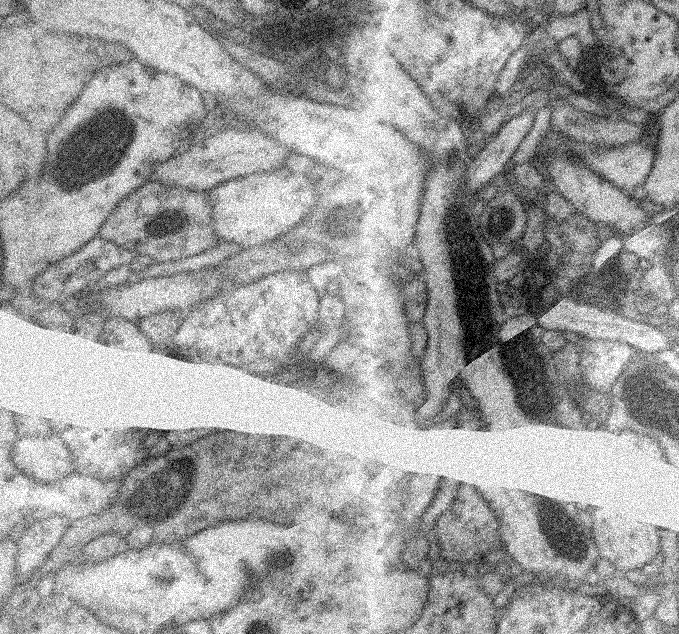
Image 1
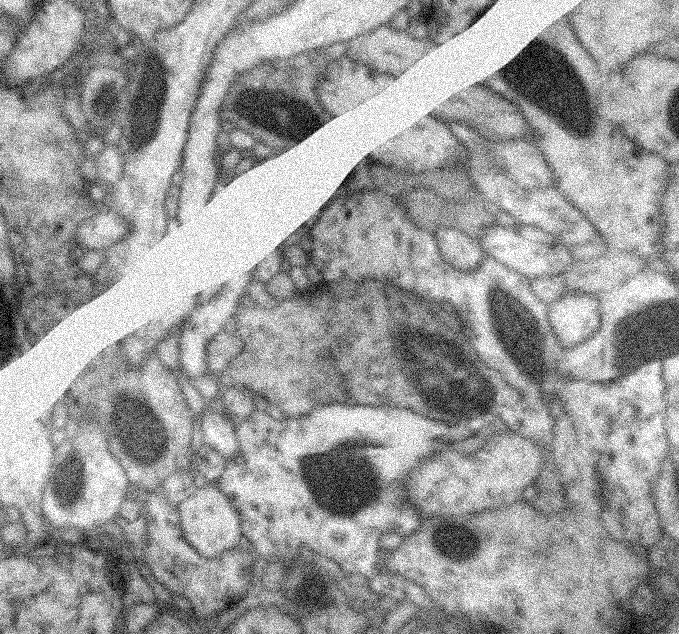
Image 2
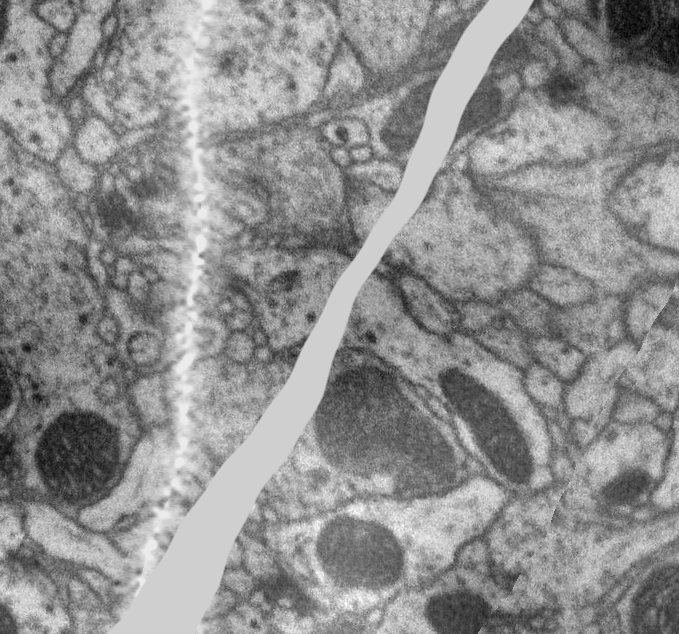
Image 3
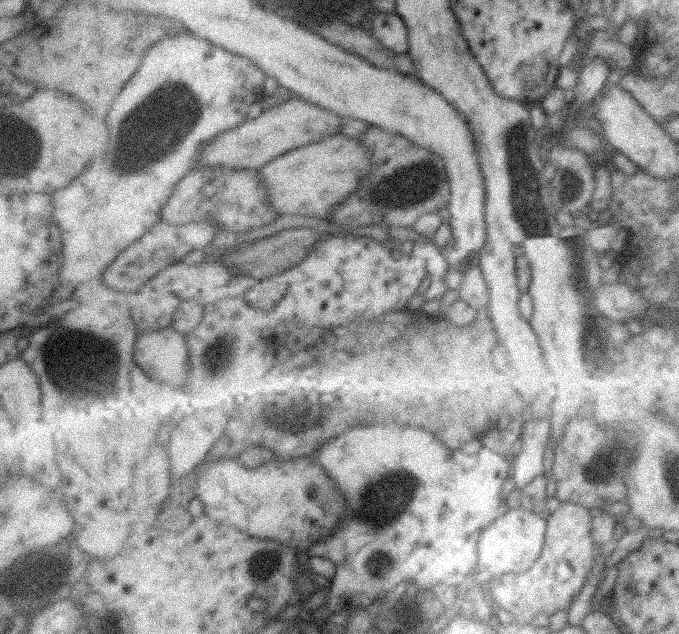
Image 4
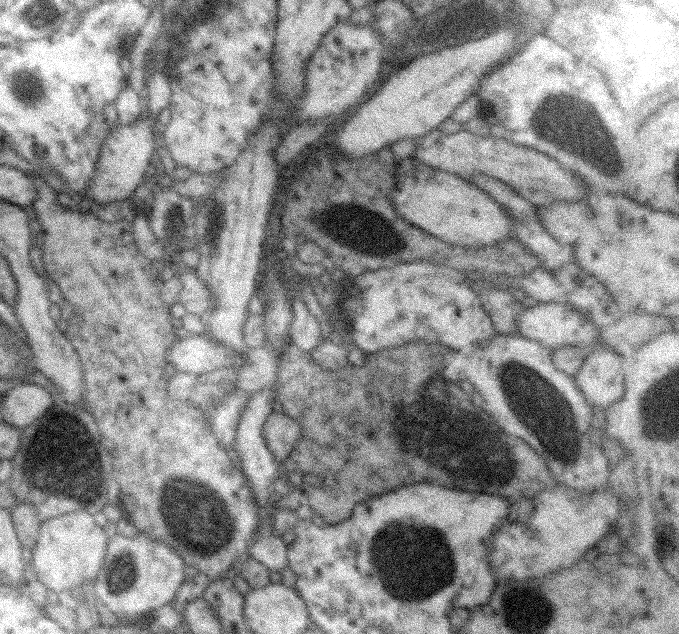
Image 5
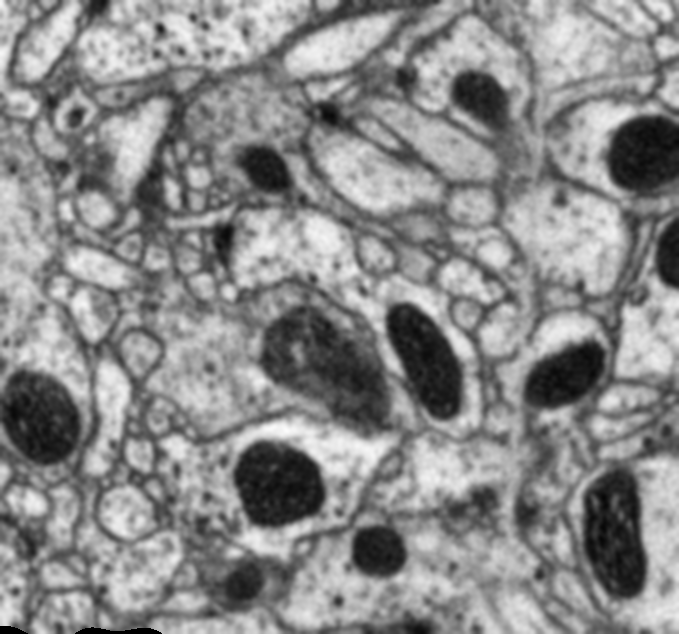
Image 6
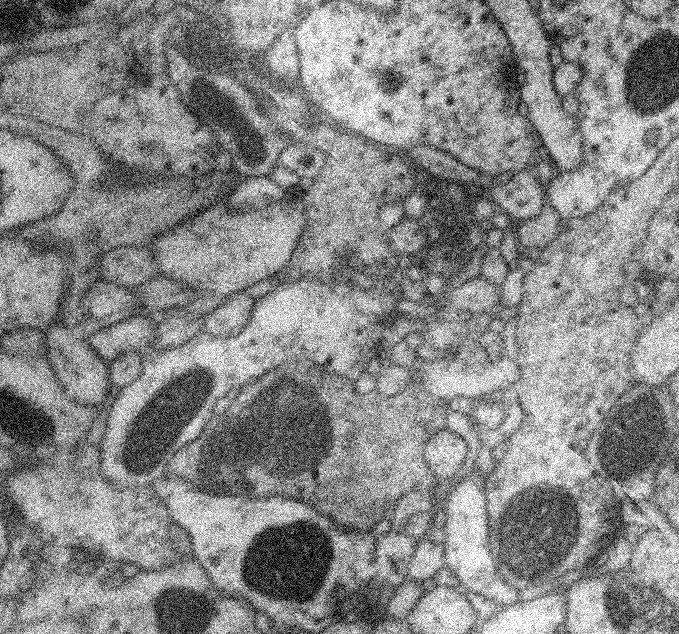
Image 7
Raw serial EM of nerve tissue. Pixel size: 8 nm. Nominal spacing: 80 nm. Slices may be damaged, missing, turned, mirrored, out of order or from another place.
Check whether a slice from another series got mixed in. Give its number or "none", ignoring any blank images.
none

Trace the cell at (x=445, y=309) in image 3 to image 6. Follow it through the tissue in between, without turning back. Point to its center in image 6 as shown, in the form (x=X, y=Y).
(x=374, y=256)

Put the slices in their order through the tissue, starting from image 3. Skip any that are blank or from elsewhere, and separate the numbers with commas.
3, 7, 6, 5, 2, 4, 1

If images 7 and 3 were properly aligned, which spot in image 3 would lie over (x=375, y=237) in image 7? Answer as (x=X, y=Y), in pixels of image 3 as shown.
(x=270, y=206)

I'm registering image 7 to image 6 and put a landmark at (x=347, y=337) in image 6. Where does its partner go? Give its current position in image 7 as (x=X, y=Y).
(x=244, y=410)

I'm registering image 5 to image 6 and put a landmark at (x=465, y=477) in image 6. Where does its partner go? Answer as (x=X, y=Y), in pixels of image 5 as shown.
(x=599, y=518)

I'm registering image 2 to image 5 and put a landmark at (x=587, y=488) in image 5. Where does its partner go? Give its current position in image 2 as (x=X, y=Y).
(x=531, y=429)

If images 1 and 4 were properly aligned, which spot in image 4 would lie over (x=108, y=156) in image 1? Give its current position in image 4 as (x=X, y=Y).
(x=172, y=135)

